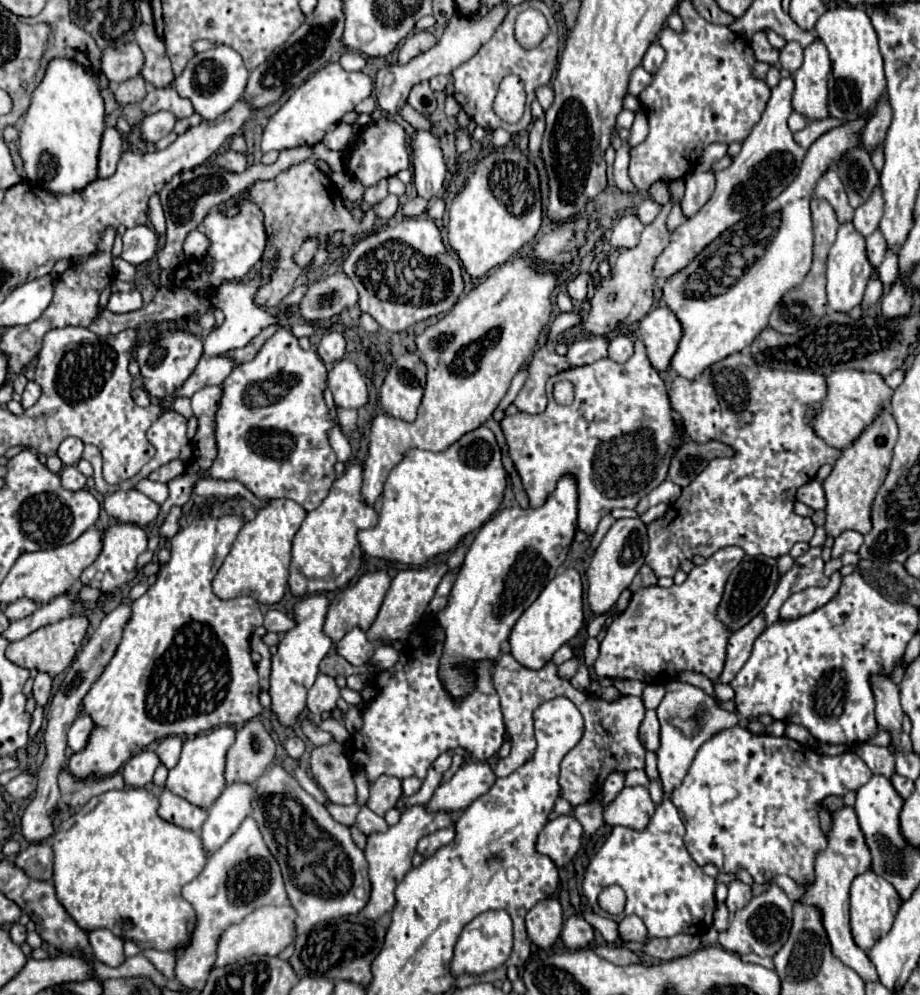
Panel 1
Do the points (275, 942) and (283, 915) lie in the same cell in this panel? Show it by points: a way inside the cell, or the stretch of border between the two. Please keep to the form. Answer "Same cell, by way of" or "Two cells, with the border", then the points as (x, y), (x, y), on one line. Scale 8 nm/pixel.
Same cell, by way of (285, 929)

